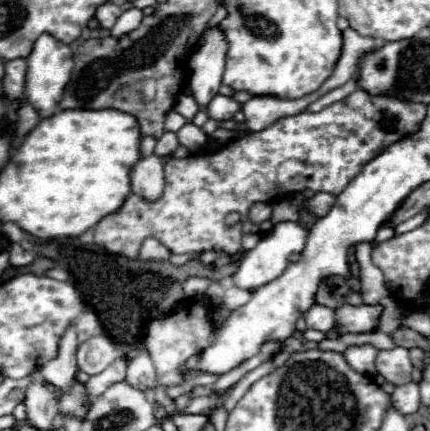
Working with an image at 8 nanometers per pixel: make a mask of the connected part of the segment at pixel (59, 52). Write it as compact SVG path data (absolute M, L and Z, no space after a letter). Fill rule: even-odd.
M43 33L35 45L33 45L33 51L31 55L27 57L27 87L25 87L25 95L29 99L29 103L37 109L37 113L41 117L49 117L55 109L57 109L57 103L63 95L63 89L71 77L71 71L73 71L73 51L67 43L59 43L59 39L55 39L53 35L47 35Z

